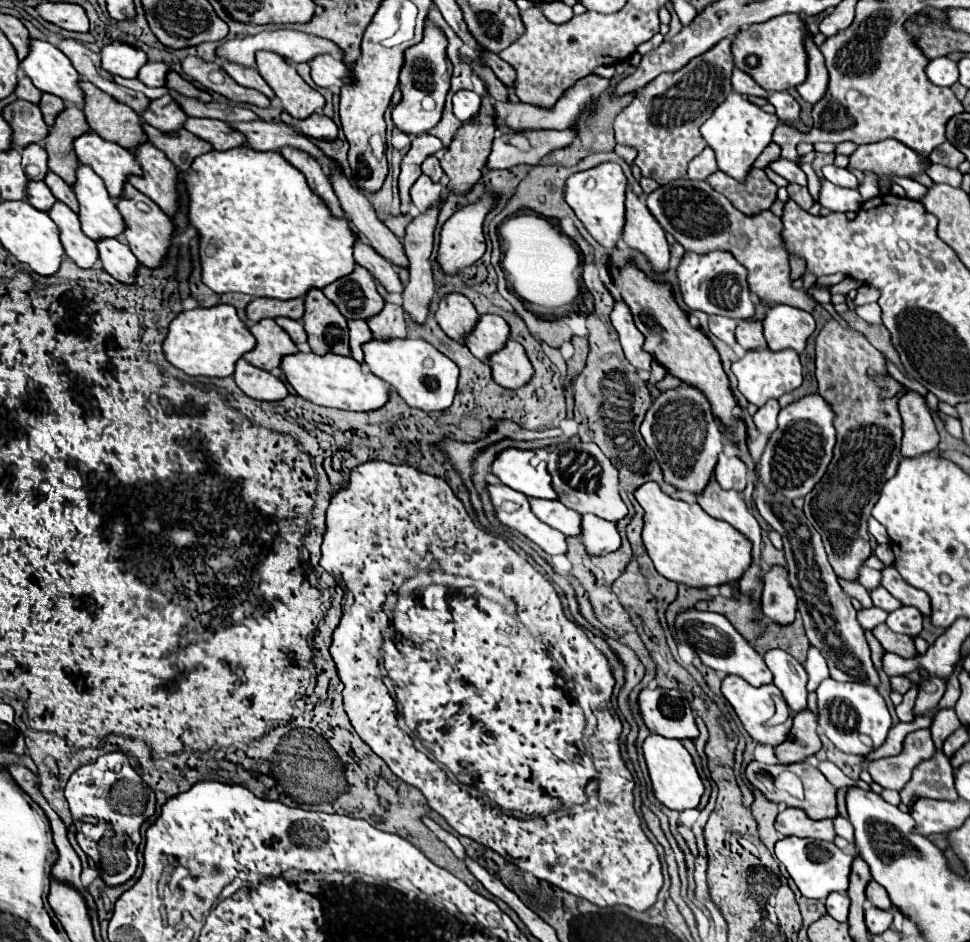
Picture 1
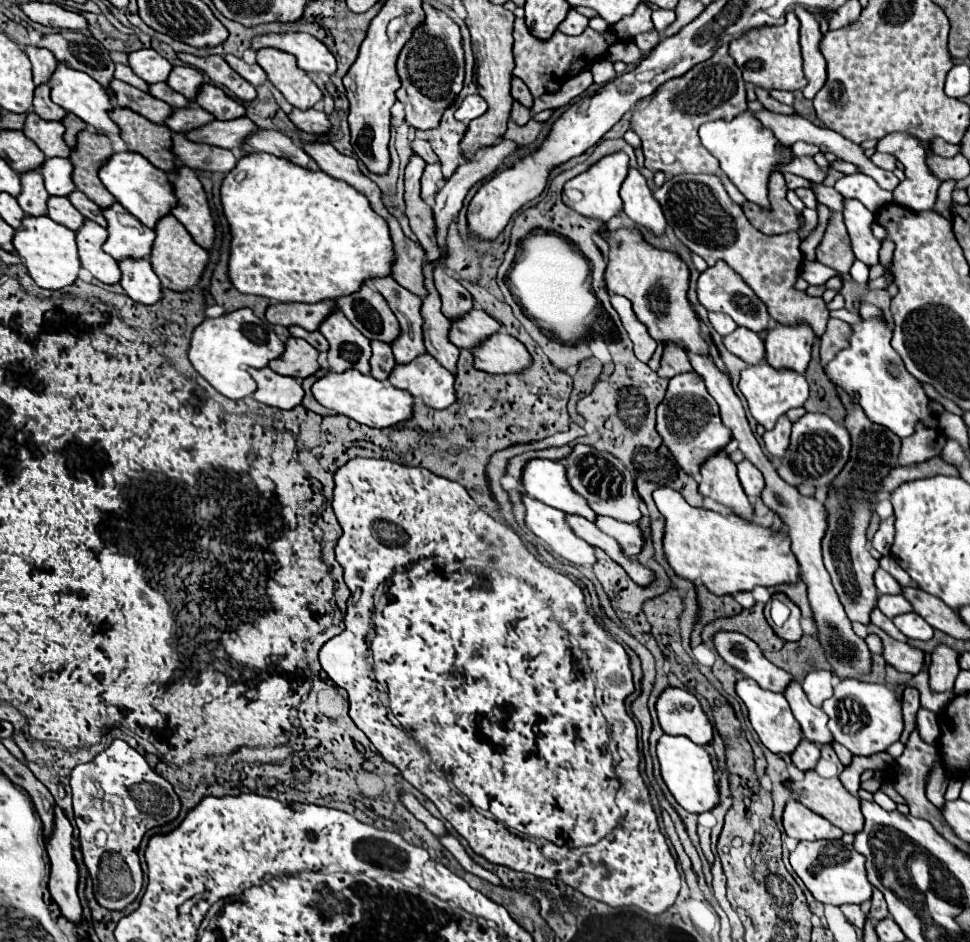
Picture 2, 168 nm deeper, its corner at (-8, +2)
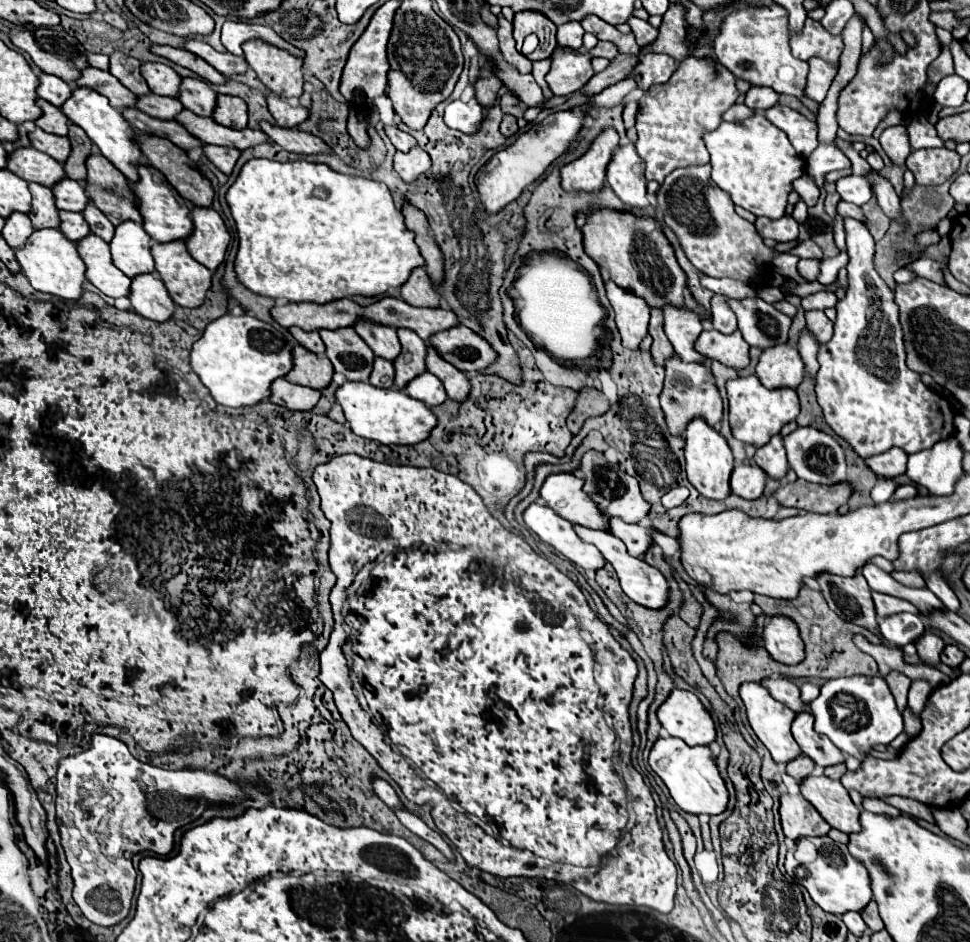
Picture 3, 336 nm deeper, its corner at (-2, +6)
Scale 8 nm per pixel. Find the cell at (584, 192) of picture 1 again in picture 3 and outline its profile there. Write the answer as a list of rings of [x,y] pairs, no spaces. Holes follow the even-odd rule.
[[[603,131],[595,143],[591,143],[589,151],[577,161],[565,165],[561,169],[561,187],[569,193],[585,191],[595,193],[601,191],[607,177],[607,165],[611,163],[613,151],[619,147],[617,131]]]

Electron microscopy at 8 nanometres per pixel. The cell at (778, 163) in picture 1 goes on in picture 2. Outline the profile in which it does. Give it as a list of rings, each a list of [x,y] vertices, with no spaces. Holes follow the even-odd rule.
[[[813,183],[813,193],[817,195],[817,201],[827,205],[833,211],[843,211],[843,197],[833,189],[833,187],[825,187],[825,185],[817,185]]]

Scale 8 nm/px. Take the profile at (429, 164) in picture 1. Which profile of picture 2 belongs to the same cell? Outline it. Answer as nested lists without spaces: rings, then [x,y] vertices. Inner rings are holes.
[[[421,139],[411,141],[411,151],[413,151],[413,155],[419,155],[425,163],[437,163],[439,161],[427,141],[421,141]]]

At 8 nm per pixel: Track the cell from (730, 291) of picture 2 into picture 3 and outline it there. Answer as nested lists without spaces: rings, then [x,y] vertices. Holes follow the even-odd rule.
[[[761,297],[727,299],[729,307],[737,315],[739,331],[749,345],[767,349],[787,341],[791,317],[765,303]]]

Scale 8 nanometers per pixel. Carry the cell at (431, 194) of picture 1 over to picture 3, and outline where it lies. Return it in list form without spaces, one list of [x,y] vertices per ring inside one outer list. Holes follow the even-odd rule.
[[[413,147],[409,153],[397,151],[395,155],[395,169],[405,183],[415,183],[419,175],[429,171],[429,167],[431,167],[431,157],[421,147]]]

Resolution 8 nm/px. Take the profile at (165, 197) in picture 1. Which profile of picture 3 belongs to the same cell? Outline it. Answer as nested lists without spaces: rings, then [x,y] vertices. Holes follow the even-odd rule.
[[[193,205],[191,209],[191,221],[193,231],[185,239],[187,251],[191,253],[193,259],[203,263],[207,269],[215,271],[223,261],[231,239],[225,229],[225,223],[217,211],[197,205]]]

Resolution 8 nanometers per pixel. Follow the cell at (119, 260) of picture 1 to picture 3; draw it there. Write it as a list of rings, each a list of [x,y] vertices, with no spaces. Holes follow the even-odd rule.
[[[153,273],[135,275],[131,279],[129,299],[133,303],[133,309],[139,315],[153,321],[169,319],[169,315],[173,315],[173,309],[175,309],[175,303],[169,297],[163,281]]]

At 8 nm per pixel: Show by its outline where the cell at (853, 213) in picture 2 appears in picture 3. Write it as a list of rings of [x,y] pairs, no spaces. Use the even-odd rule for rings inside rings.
[[[845,217],[845,233],[847,233],[847,253],[851,257],[847,271],[849,271],[849,289],[843,301],[837,303],[837,319],[833,339],[819,347],[819,371],[815,377],[815,393],[817,401],[823,409],[825,421],[833,427],[837,435],[847,439],[851,447],[861,455],[877,455],[887,451],[889,447],[901,447],[907,453],[929,449],[937,439],[945,439],[953,435],[953,409],[951,403],[925,387],[921,377],[909,371],[905,363],[905,349],[903,349],[903,333],[899,325],[899,311],[893,301],[893,291],[883,283],[883,279],[873,269],[873,255],[875,255],[875,241],[865,227],[863,221]]]

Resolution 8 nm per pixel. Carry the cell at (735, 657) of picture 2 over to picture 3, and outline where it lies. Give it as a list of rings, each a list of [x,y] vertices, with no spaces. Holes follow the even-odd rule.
[[[765,677],[765,679],[761,679],[761,685],[771,693],[771,697],[775,697],[781,703],[785,703],[795,713],[797,711],[809,711],[809,707],[799,699],[799,687],[791,679]]]

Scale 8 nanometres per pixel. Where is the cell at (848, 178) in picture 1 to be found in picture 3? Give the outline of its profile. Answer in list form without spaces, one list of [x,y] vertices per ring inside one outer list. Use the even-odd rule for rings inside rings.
[[[847,175],[837,179],[837,193],[841,195],[841,199],[855,203],[855,205],[865,205],[871,199],[871,187],[867,183],[865,177],[859,175]]]

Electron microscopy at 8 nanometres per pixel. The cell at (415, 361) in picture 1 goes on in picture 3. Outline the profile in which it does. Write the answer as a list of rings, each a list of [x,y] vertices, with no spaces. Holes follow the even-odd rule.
[[[423,371],[419,373],[415,379],[411,379],[403,391],[419,401],[423,401],[425,405],[433,407],[433,405],[441,405],[445,399],[447,399],[447,393],[445,393],[445,387],[441,383],[439,377],[435,377],[433,373],[429,371]]]

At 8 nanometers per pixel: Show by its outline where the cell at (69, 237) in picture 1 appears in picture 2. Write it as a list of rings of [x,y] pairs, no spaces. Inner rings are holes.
[[[85,221],[85,225],[77,231],[77,245],[79,245],[79,257],[81,265],[91,271],[95,279],[107,285],[115,285],[121,279],[121,271],[115,259],[107,255],[101,247],[107,241],[107,229],[99,227],[93,221]]]

